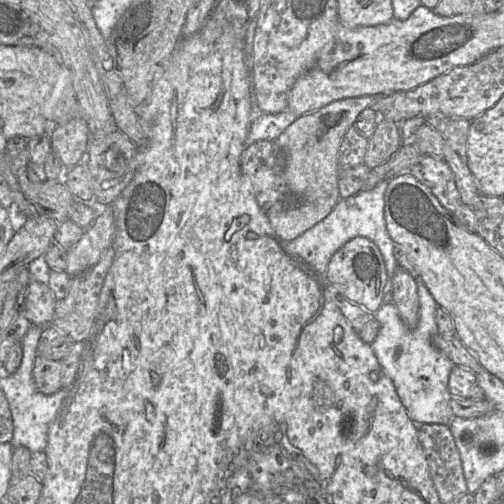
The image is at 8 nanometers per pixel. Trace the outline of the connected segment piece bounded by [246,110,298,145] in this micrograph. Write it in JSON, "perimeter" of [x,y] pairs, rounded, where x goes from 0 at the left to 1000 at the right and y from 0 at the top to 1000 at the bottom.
{"perimeter":[[[573,218],[548,226],[520,224],[506,230],[494,250],[488,286],[516,278],[548,278],[589,234],[591,228]]]}

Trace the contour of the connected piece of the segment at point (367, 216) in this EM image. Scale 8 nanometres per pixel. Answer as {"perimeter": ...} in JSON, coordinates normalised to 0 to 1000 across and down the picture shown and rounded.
{"perimeter":[[[772,357],[752,361],[736,377],[718,377],[710,385],[675,393],[661,417],[635,440],[607,456],[589,472],[577,478],[560,478],[563,494],[577,508],[593,512],[615,528],[629,544],[641,546],[649,538],[651,522],[657,510],[692,476],[718,468],[726,470],[746,484],[760,508],[770,546],[770,558],[764,569],[760,601],[780,601],[776,552],[790,534],[782,506],[784,482],[774,472],[764,440],[764,379]]]}

